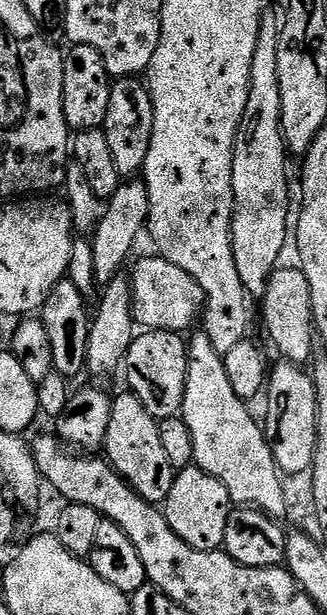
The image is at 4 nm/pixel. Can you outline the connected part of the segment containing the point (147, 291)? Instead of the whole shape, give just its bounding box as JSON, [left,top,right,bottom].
[129,256,205,332]

